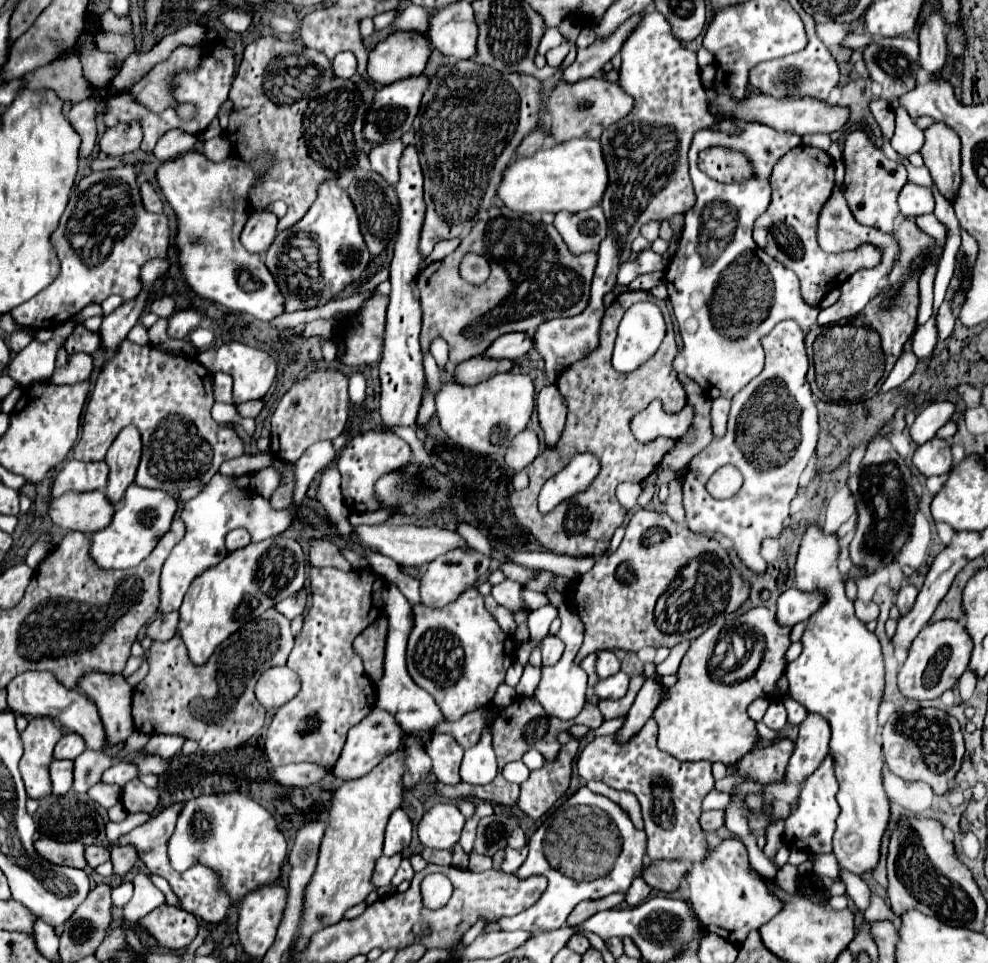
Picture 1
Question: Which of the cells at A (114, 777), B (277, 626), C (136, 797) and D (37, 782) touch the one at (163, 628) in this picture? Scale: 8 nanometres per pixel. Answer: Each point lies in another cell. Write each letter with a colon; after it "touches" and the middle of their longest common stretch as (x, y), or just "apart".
A: apart
B: touches (166, 640)
C: apart
D: apart

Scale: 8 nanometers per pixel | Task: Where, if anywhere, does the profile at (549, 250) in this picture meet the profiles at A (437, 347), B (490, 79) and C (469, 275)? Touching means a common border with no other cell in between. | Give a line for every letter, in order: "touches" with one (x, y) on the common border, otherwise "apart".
A: touches (447, 347)
B: touches (472, 227)
C: touches (480, 255)

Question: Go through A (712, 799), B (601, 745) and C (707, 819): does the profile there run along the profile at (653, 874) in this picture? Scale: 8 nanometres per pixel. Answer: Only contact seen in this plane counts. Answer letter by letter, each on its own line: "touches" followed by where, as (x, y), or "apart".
A: apart
B: touches (673, 860)
C: apart

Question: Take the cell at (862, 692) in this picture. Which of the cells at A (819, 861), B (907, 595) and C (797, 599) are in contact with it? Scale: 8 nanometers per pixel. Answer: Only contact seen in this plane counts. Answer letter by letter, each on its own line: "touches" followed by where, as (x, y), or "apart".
A: touches (836, 861)
B: apart
C: touches (812, 590)

